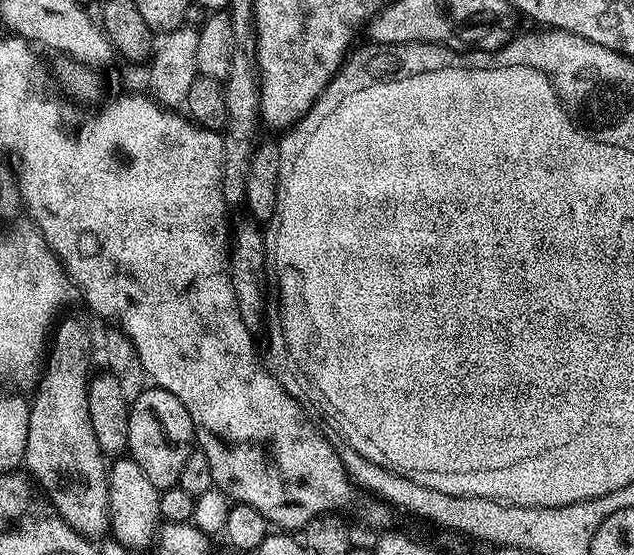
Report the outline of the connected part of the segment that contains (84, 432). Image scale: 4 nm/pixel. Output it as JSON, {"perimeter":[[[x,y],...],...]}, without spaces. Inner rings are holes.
{"perimeter":[[[62,316],[56,322],[55,328],[51,333],[51,340],[47,345],[47,356],[43,361],[43,368],[40,370],[39,377],[41,382],[37,385],[37,394],[31,397],[29,401],[29,422],[27,423],[27,447],[25,448],[24,468],[27,470],[28,476],[32,477],[34,482],[39,486],[42,493],[48,497],[49,502],[59,511],[59,515],[67,522],[76,533],[90,539],[101,539],[110,532],[109,527],[109,474],[107,472],[107,457],[102,453],[99,447],[99,439],[95,439],[95,431],[91,428],[91,411],[87,411],[87,391],[89,390],[89,378],[91,376],[91,368],[89,364],[95,361],[95,353],[93,357],[93,341],[89,338],[89,329],[77,317]]]}

